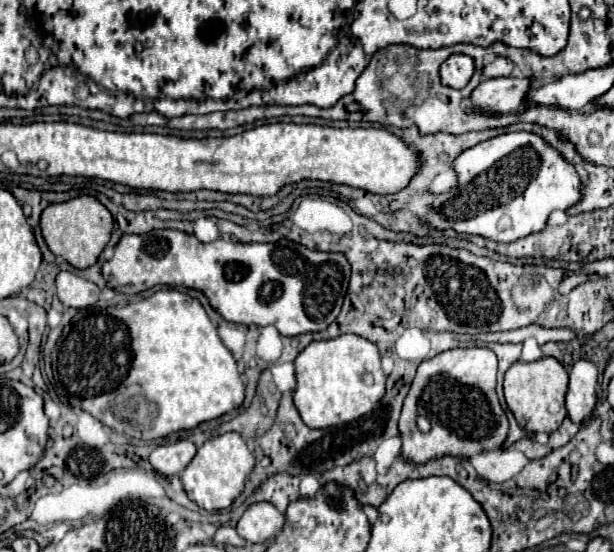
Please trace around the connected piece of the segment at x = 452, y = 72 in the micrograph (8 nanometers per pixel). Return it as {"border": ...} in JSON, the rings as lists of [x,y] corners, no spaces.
{"border":[[[452,55],[440,67],[440,81],[452,89],[462,89],[474,73],[474,61],[466,55]]]}

